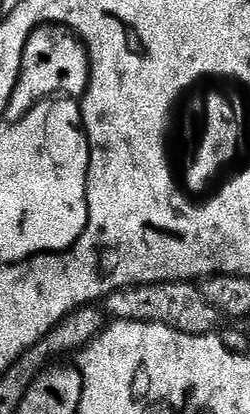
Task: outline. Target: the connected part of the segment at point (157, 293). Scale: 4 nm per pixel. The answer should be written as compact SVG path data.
M159 281L153 285L131 285L129 289L119 289L103 298L102 309L118 321L138 323L158 323L186 335L215 334L218 314L200 293L195 284L187 281Z

